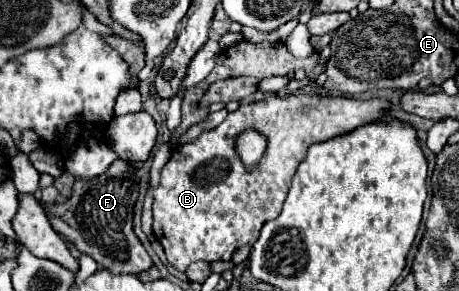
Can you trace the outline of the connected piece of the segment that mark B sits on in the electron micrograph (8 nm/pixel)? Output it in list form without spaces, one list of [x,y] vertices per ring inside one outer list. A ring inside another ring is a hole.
[[[270,95],[262,101],[254,103],[242,103],[234,113],[228,113],[228,117],[214,129],[200,133],[200,137],[192,143],[178,145],[172,151],[170,161],[160,171],[160,183],[154,189],[154,235],[162,243],[164,253],[170,257],[170,265],[174,265],[178,271],[186,271],[186,267],[194,261],[230,261],[232,253],[242,245],[256,243],[260,229],[266,221],[276,219],[282,211],[282,203],[286,199],[286,193],[290,189],[292,177],[306,157],[306,151],[312,143],[322,143],[338,135],[346,135],[362,125],[368,125],[372,121],[382,121],[384,113],[388,111],[390,103],[384,99],[348,99],[348,97],[328,97],[328,95],[292,95],[292,97],[278,97]],[[246,129],[258,129],[262,135],[266,135],[268,147],[266,155],[262,157],[260,167],[254,167],[254,171],[248,171],[244,163],[240,161],[240,155],[236,151],[236,139]]]

